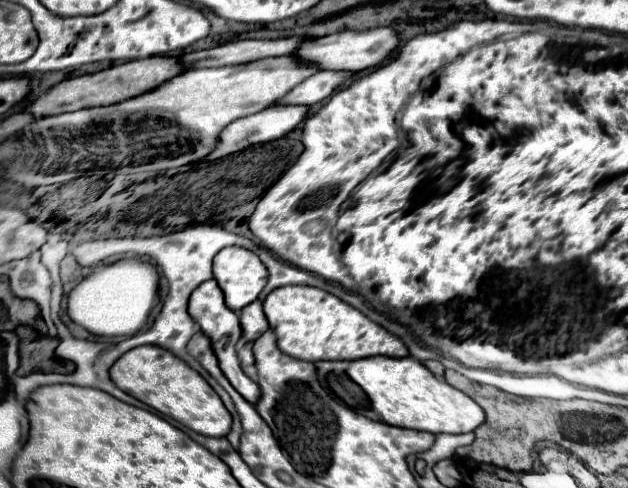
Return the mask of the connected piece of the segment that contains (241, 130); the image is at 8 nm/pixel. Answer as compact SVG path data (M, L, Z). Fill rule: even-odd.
M272 106L272 108L266 108L258 114L252 114L252 116L246 116L246 118L238 118L234 122L230 122L220 134L218 134L218 140L212 148L212 152L208 152L208 156L200 158L198 162L212 162L212 160L220 160L224 156L230 156L230 154L238 154L250 146L256 146L256 144L266 144L270 140L276 140L276 138L282 138L284 134L288 134L290 130L294 130L298 126L298 122L304 118L306 114L306 106Z

